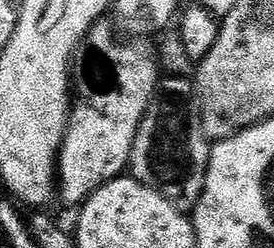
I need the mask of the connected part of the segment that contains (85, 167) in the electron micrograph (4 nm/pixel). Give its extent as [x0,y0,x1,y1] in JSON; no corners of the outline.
[57,22,161,206]

